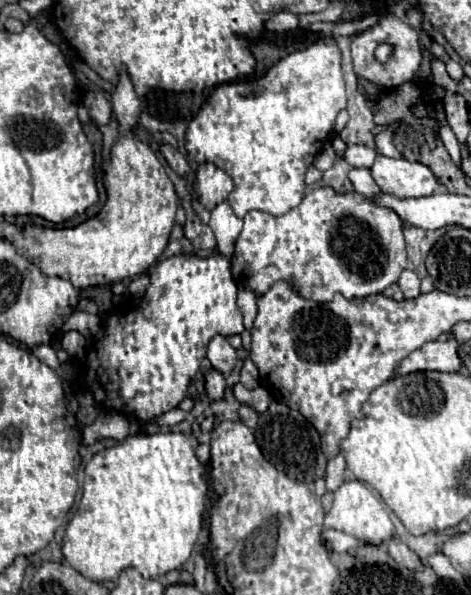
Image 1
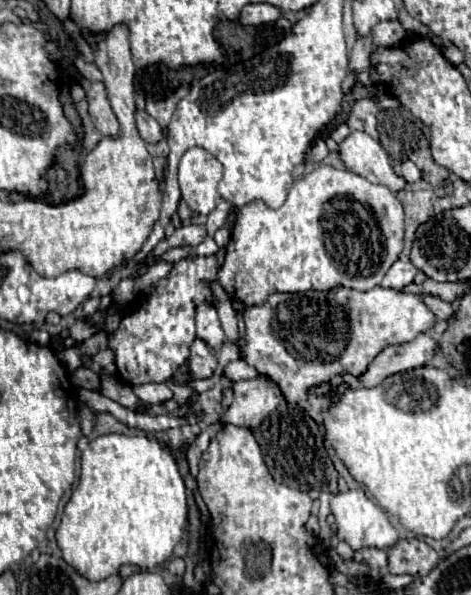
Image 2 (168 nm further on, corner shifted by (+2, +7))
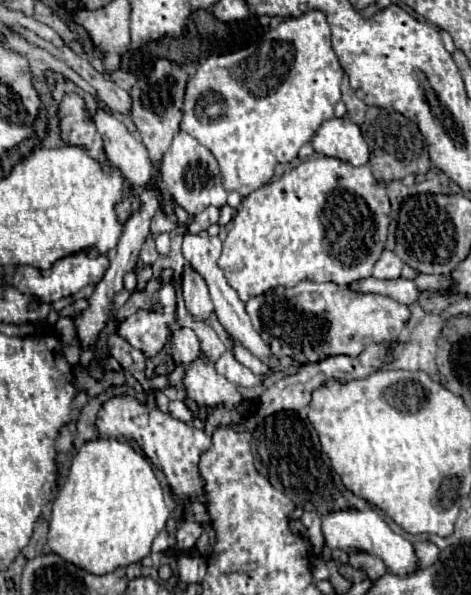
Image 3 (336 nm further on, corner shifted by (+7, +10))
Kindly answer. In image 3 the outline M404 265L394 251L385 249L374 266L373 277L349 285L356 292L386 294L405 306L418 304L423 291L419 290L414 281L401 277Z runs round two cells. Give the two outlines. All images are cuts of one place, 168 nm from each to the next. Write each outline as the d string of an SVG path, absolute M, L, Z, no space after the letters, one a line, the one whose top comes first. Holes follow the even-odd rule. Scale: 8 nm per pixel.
M385 249L380 260L374 266L373 277L377 280L397 280L401 277L404 265L405 263L402 263L400 258L396 257L394 251Z
M370 277L349 285L356 292L386 294L386 296L394 298L394 300L397 300L400 304L404 304L405 306L418 304L420 295L423 292L419 290L414 281L404 277L389 281L377 280L375 277Z

